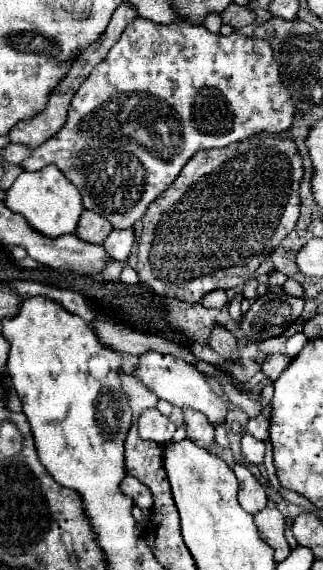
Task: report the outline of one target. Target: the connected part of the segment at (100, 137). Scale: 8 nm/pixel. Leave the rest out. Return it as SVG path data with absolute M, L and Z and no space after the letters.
M135 18L123 32L123 36L119 38L119 42L109 50L107 58L97 64L91 72L91 76L81 84L81 88L77 90L77 94L73 96L73 102L69 106L69 114L67 114L67 122L65 126L55 134L51 136L45 144L37 146L29 160L23 160L21 168L25 172L37 172L41 168L45 168L47 164L55 164L67 180L71 180L77 190L81 192L83 196L83 206L87 210L93 210L97 212L99 216L107 218L113 228L133 228L133 224L137 220L143 218L147 206L161 194L165 192L173 180L179 176L181 168L187 164L187 160L199 152L199 150L209 150L209 148L223 148L223 146L229 146L233 142L239 142L239 140L245 140L245 138L251 138L255 134L261 134L261 132L269 132L269 134L281 134L281 132L287 132L291 122L293 122L293 112L295 112L295 104L291 100L291 96L287 94L285 86L281 84L281 76L279 76L279 64L275 62L273 54L271 54L271 48L269 48L269 42L265 40L257 40L257 38L249 38L241 32L233 32L231 36L223 36L223 34L213 34L209 32L203 24L193 24L189 20L177 20L175 24L169 24L169 26L161 26L161 24L155 24L151 20L145 20L145 18Z

